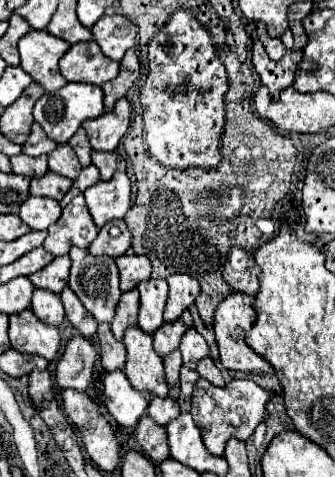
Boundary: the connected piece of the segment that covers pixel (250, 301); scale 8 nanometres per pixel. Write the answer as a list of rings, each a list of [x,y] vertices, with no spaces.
[[[235,292],[229,294],[229,298],[225,298],[217,310],[215,310],[215,338],[219,344],[219,354],[221,354],[221,364],[227,370],[233,372],[245,372],[245,374],[271,374],[273,366],[261,358],[255,350],[251,350],[245,342],[245,334],[251,330],[253,322],[255,322],[255,296],[243,294],[243,292]]]

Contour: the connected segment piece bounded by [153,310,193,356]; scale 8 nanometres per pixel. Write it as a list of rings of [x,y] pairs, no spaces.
[[[185,310],[179,320],[175,322],[169,322],[169,324],[163,324],[155,334],[153,334],[153,346],[155,346],[155,352],[159,356],[167,356],[169,352],[177,350],[179,344],[181,344],[181,338],[183,334],[193,326],[193,318],[189,314],[189,310]]]

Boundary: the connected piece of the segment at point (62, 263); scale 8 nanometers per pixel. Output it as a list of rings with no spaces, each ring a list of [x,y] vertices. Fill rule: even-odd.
[[[59,256],[51,262],[51,266],[45,266],[43,270],[35,272],[29,276],[35,288],[51,290],[55,294],[61,294],[61,290],[69,282],[69,270],[71,270],[71,260],[69,256]]]

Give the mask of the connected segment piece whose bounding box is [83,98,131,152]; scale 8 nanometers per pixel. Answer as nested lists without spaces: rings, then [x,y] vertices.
[[[121,98],[115,104],[113,112],[107,112],[107,114],[101,114],[99,118],[83,122],[83,128],[89,136],[93,150],[111,152],[117,148],[117,144],[123,138],[123,134],[127,132],[129,124],[131,124],[131,106],[129,106],[127,98]]]

